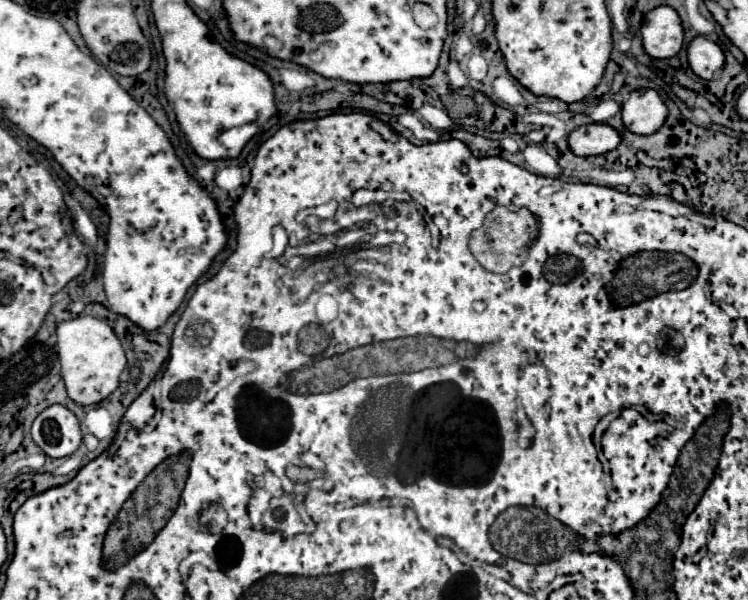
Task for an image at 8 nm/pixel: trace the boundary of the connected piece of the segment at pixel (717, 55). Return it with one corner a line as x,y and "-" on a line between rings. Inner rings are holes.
694,37
688,45
688,65
700,79
712,79
714,71
724,65
724,53
714,41

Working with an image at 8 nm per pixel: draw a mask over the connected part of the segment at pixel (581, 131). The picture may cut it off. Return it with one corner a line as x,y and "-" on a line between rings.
584,125
574,129
568,135
568,147
578,157
590,157
590,155
604,155
612,149
616,149
620,143
620,135
610,125

